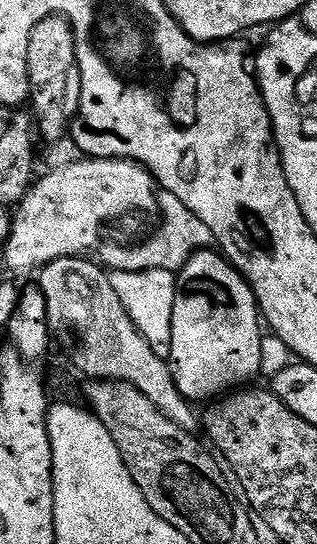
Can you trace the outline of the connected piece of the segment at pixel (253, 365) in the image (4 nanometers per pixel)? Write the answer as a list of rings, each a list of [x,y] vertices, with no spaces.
[[[197,250],[193,252],[192,256],[189,258],[186,263],[182,267],[180,267],[180,271],[176,278],[176,297],[174,298],[174,318],[172,319],[172,355],[170,357],[170,367],[172,369],[172,377],[176,379],[176,385],[178,386],[178,390],[181,394],[183,394],[184,399],[189,402],[197,402],[196,400],[204,400],[203,402],[212,402],[217,398],[223,397],[225,394],[231,393],[233,389],[237,386],[247,385],[249,382],[247,380],[252,380],[255,376],[259,377],[261,375],[260,371],[260,363],[262,362],[262,331],[260,332],[260,328],[262,329],[262,317],[260,314],[259,308],[256,306],[256,295],[252,293],[252,288],[248,285],[247,280],[241,276],[238,269],[233,264],[229,264],[227,259],[219,251],[216,250]]]

